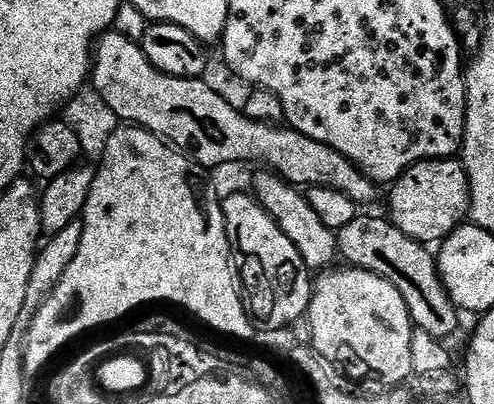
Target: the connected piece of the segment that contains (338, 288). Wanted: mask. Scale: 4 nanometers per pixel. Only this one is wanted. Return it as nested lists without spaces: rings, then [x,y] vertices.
[[[355,267],[329,268],[315,278],[312,298],[308,304],[306,320],[312,333],[311,348],[323,357],[329,366],[344,369],[348,377],[377,377],[384,387],[400,387],[407,377],[413,376],[410,363],[410,339],[414,332],[412,316],[408,314],[406,299],[398,295],[394,287],[377,273]]]

